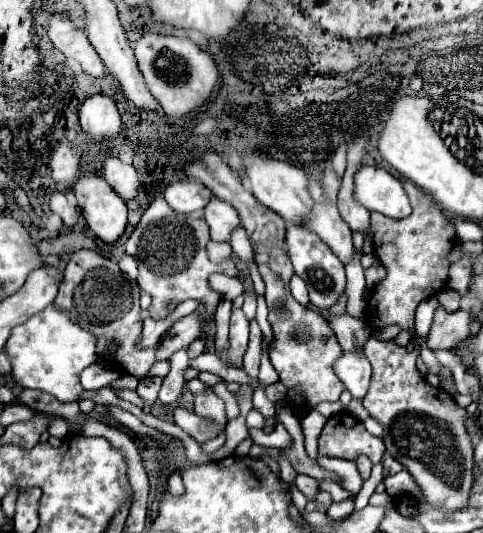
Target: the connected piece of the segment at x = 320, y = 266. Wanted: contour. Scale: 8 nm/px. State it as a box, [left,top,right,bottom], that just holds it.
[286,224,346,310]

